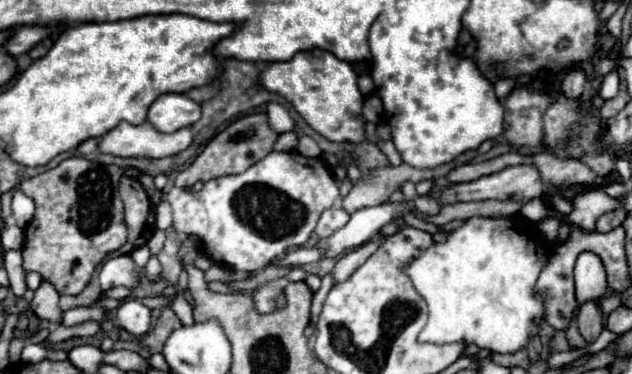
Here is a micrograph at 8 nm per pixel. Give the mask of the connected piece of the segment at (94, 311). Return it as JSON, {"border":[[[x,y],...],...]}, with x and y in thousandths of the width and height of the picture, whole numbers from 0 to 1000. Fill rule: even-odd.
{"border":[[[114,824],[114,829],[101,834],[101,866],[117,872],[117,866],[127,866],[136,856],[158,861],[165,850],[165,840],[168,840],[168,829],[161,829],[161,824]]]}

